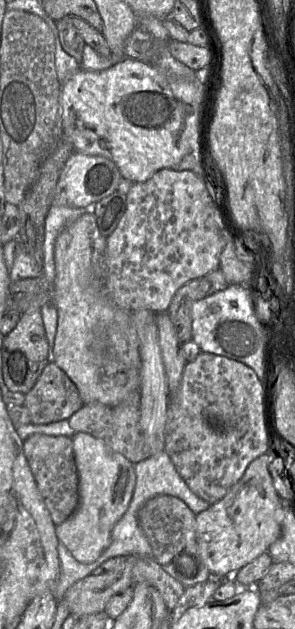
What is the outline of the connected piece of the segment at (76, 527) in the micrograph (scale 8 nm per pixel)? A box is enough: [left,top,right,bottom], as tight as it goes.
[55,433,136,563]

